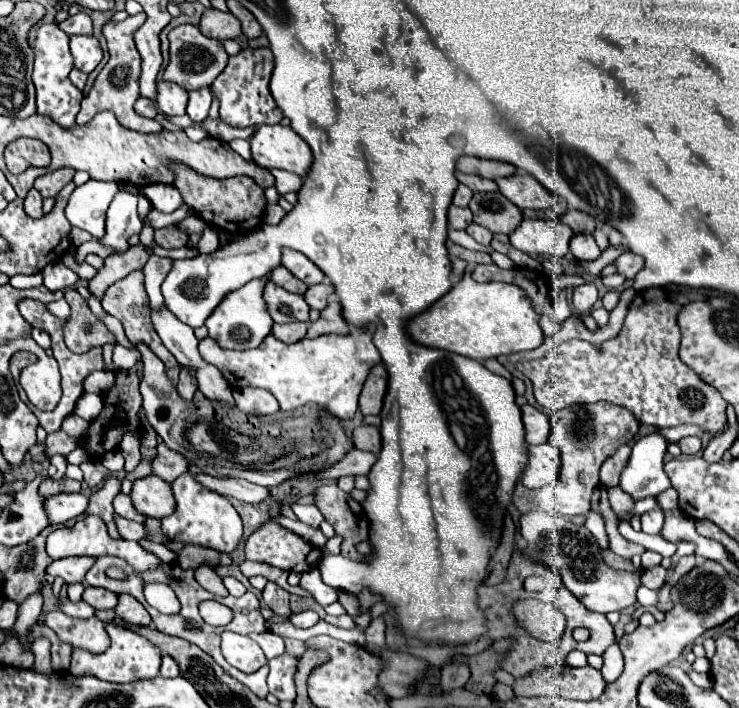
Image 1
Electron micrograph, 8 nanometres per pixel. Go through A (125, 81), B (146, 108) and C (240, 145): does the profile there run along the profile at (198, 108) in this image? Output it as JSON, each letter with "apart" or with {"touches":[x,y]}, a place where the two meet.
{"A":"apart","B":"apart","C":"apart"}

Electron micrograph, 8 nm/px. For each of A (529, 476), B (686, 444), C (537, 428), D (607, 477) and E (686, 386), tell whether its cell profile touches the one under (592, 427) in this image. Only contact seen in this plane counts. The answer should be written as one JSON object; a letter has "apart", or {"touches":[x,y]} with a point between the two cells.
{"A":{"touches":[560,459]},"B":"apart","C":{"touches":[550,431]},"D":{"touches":[608,458]},"E":{"touches":[608,402]}}

